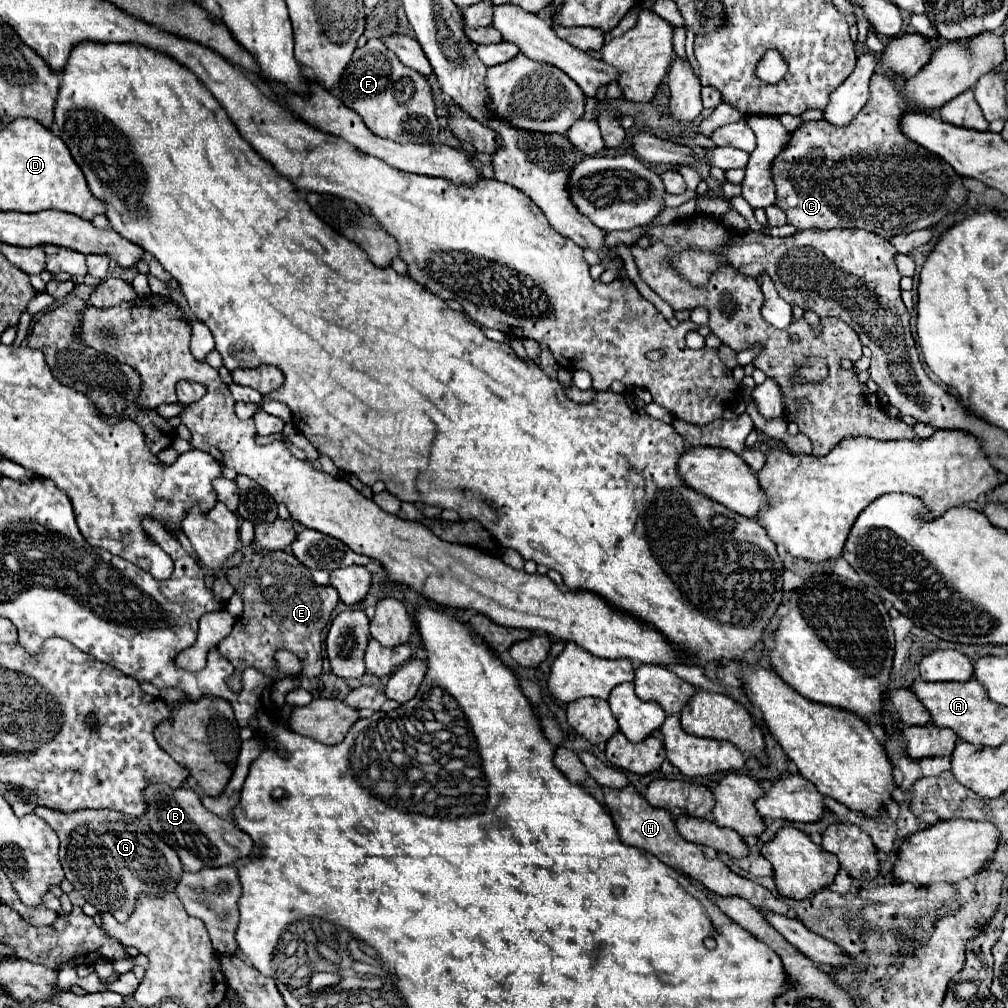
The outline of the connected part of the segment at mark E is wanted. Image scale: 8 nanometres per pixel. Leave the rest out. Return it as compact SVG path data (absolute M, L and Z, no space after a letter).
M253 542L243 548L243 560L229 572L227 580L241 596L245 610L235 620L231 634L219 642L219 654L227 658L239 672L251 666L273 680L281 680L287 676L279 672L275 652L289 650L301 660L299 676L319 676L321 630L329 622L331 612L339 602L337 590L333 586L315 584L309 568L305 568L305 564L301 564L291 552L257 552Z

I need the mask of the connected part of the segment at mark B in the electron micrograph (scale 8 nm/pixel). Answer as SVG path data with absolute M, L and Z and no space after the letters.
M149 784L149 788L145 788L143 792L145 796L145 804L147 804L147 812L145 818L151 826L151 830L161 836L161 840L165 840L165 844L169 844L175 852L179 852L179 860L183 864L183 870L189 872L199 872L203 868L219 868L219 866L229 866L239 858L249 858L253 854L253 840L239 830L231 820L213 816L213 812L209 812L199 796L189 790L189 788L169 788L167 784Z

